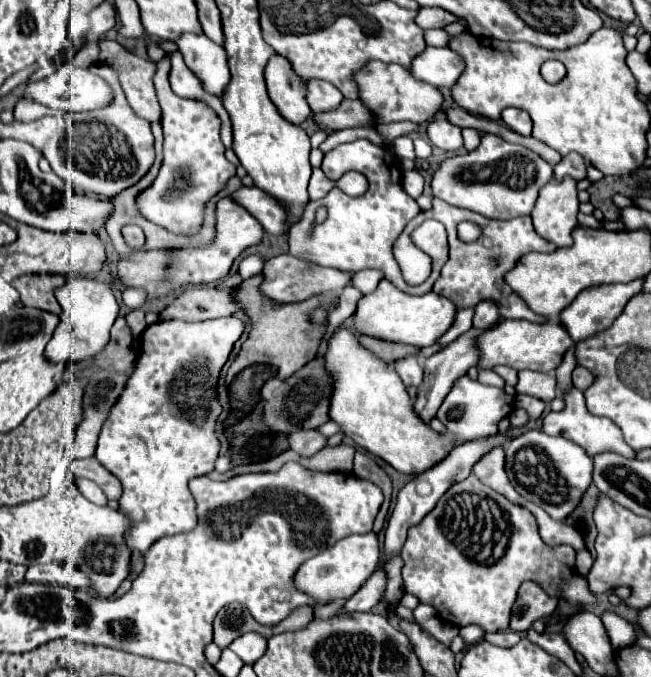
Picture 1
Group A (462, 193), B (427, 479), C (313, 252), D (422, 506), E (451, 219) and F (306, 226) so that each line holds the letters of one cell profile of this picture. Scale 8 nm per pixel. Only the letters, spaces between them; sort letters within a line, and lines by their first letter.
A
B D
C F
E

